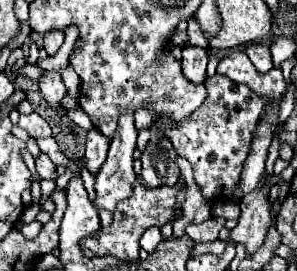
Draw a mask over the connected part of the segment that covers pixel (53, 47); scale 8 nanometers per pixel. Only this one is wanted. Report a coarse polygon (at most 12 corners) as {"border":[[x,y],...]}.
{"border":[[62,30],[44,34],[44,48],[50,56],[60,50],[64,42]]}

